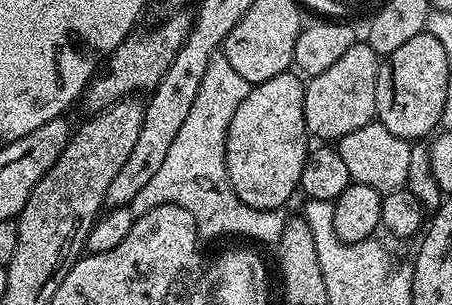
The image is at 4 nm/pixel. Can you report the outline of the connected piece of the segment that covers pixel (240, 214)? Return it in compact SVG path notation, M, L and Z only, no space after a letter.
M218 53L211 57L207 65L207 73L203 73L203 85L199 85L199 93L195 93L195 105L191 105L191 113L187 113L187 118L183 120L183 125L179 129L179 134L175 136L175 141L171 144L171 149L167 152L167 161L143 185L143 189L128 205L130 213L134 217L143 213L151 213L164 203L174 203L187 213L191 213L197 222L197 233L202 240L217 239L220 235L242 235L245 239L258 239L261 243L276 244L277 238L283 233L287 224L285 211L278 209L275 211L260 211L251 209L251 205L243 205L231 189L231 181L227 173L227 157L225 156L225 146L227 145L227 129L231 125L231 117L235 117L235 109L243 105L243 100L247 98L251 84L236 71L231 61L227 61L224 53Z

